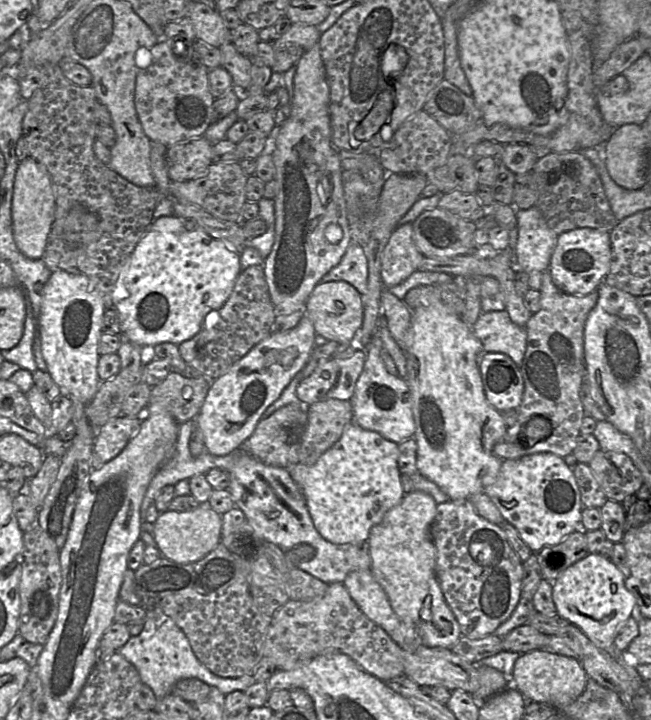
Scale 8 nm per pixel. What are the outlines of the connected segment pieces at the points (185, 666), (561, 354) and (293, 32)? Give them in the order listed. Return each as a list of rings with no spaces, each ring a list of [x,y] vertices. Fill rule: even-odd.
[[[161,610],[146,611],[144,629],[137,636],[131,636],[118,652],[137,669],[141,680],[154,692],[157,699],[172,693],[173,686],[186,678],[197,678],[210,686],[217,687],[224,695],[234,691],[245,691],[256,681],[253,676],[239,678],[220,677],[205,667],[194,654],[185,633]]]
[[[548,266],[539,291],[540,309],[526,325],[527,348],[520,367],[524,393],[517,408],[518,420],[493,448],[493,453],[502,460],[536,453],[553,453],[562,458],[572,454],[585,416],[580,400],[581,385],[586,381],[584,326],[598,301],[598,290],[585,296],[568,294],[555,285]],[[533,416],[543,416],[551,422],[552,431],[547,438],[531,440],[523,434],[524,426]]]
[[[292,24],[287,32],[272,42],[275,56],[272,71],[284,73],[295,66],[306,51],[319,43],[320,36],[315,25]]]

